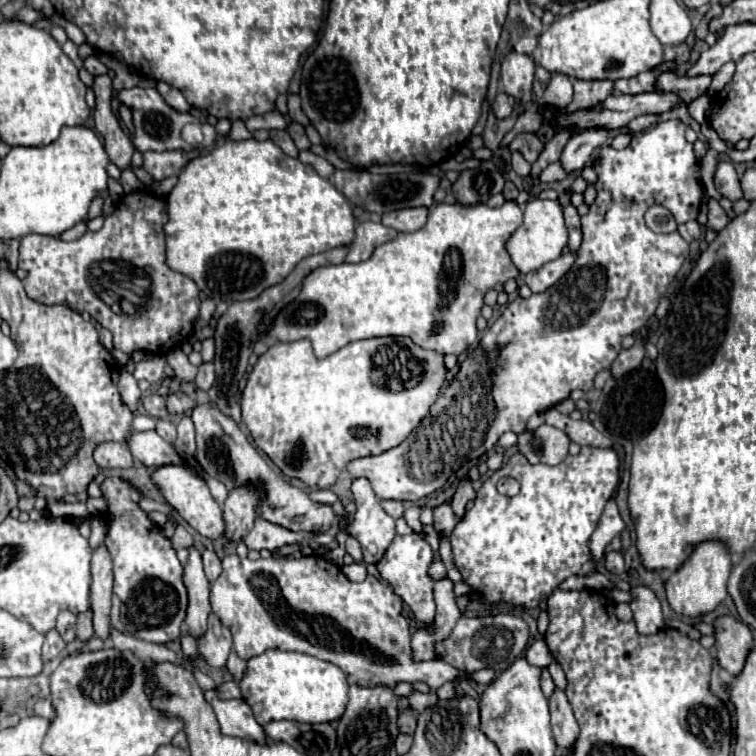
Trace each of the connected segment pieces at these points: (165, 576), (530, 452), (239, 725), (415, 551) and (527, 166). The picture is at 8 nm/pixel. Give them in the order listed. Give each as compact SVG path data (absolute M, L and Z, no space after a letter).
M111 475L105 477L101 483L103 499L107 501L107 515L109 515L109 529L105 537L105 547L111 553L113 559L113 607L111 607L111 625L119 629L125 635L133 635L137 639L149 641L149 643L169 643L181 637L181 623L185 619L187 611L187 587L183 583L183 565L177 559L177 551L173 547L173 541L161 533L161 529L149 519L149 513L139 507L139 501L143 499L143 491L135 489L129 481Z
M541 425L535 431L523 431L519 435L519 451L529 463L559 465L569 455L571 439L565 431L549 425Z
M217 689L205 691L205 699L209 701L209 705L217 715L221 733L241 739L251 739L257 743L267 741L263 727L255 721L251 707L243 699L221 699Z
M411 533L411 535L397 535L391 543L391 547L387 547L383 559L377 563L377 569L381 573L381 577L393 587L393 591L403 599L403 603L413 611L415 619L423 625L433 623L435 617L435 601L433 601L433 579L429 575L429 567L433 563L433 549L431 545L419 535L419 533Z
M513 153L513 171L515 171L519 177L527 177L529 171L531 171L531 163L527 163L521 153Z

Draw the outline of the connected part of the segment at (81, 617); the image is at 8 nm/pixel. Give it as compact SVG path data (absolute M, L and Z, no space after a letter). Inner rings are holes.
M91 611L79 613L79 615L77 615L77 639L79 639L79 641L89 641L91 635L93 635Z

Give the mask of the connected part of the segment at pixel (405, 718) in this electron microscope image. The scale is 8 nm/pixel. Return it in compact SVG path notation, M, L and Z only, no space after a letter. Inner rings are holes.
M407 709L399 713L399 731L405 735L413 735L417 727L417 713L413 709Z

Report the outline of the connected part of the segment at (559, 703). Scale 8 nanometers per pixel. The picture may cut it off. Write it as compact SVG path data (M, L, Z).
M555 689L553 695L549 697L549 709L551 709L551 727L553 727L553 735L555 735L555 741L559 745L559 749L569 755L575 739L577 739L577 733L579 733L579 725L573 717L573 711L571 711L571 705L565 697L565 691L563 689Z

